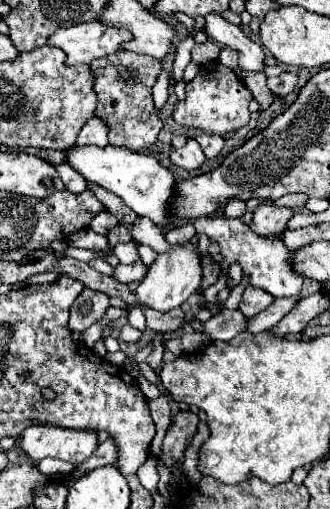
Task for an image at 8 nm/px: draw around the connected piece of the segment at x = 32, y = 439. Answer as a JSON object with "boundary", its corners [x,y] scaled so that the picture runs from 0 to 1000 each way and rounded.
{"boundary":[[[100,835],[70,847],[64,882],[76,894],[118,910],[136,898],[173,898],[185,906],[209,906],[221,914],[245,914],[270,902],[294,882],[294,851],[288,847],[221,847],[148,835]]]}

